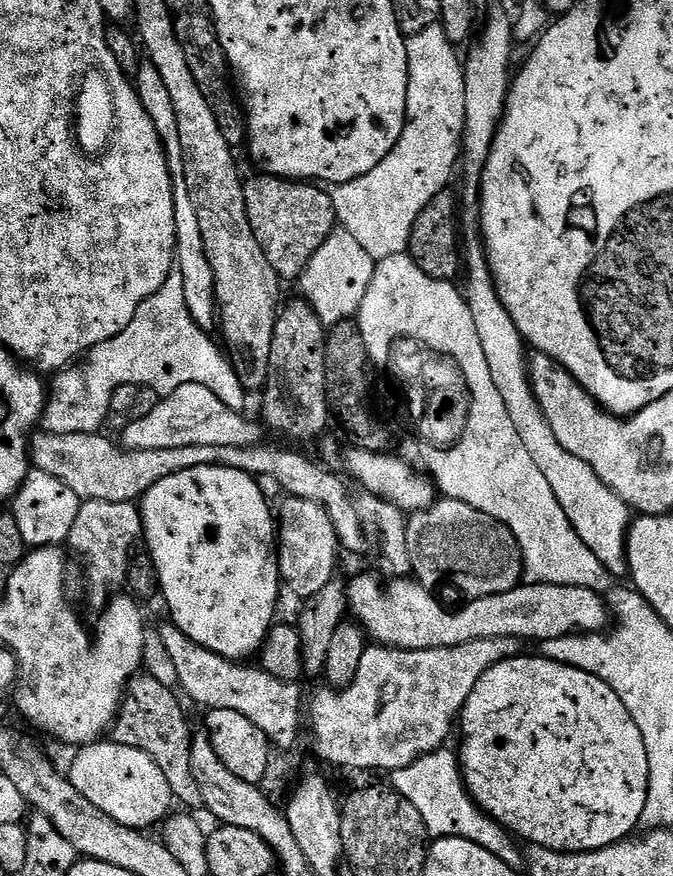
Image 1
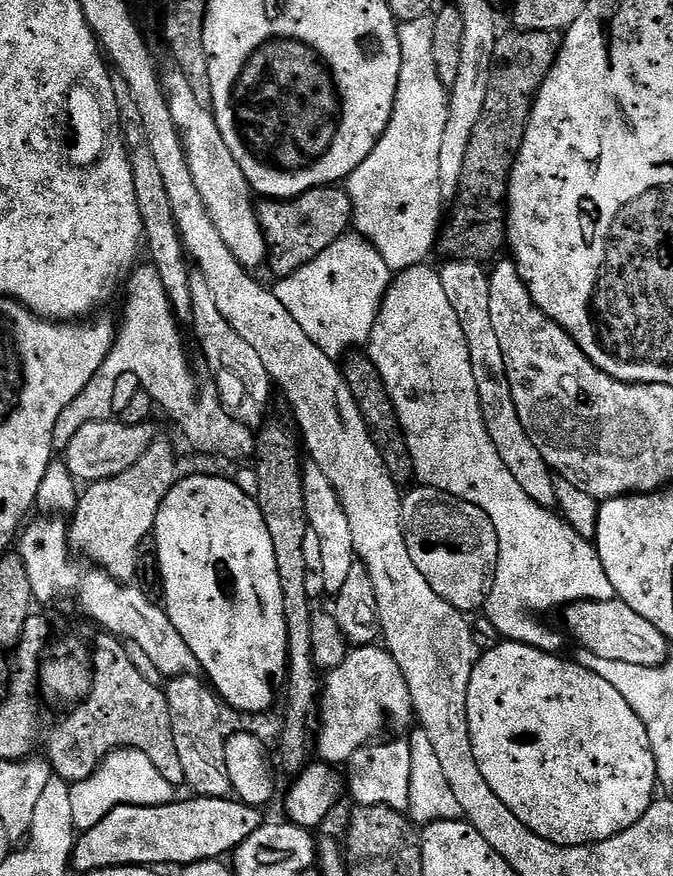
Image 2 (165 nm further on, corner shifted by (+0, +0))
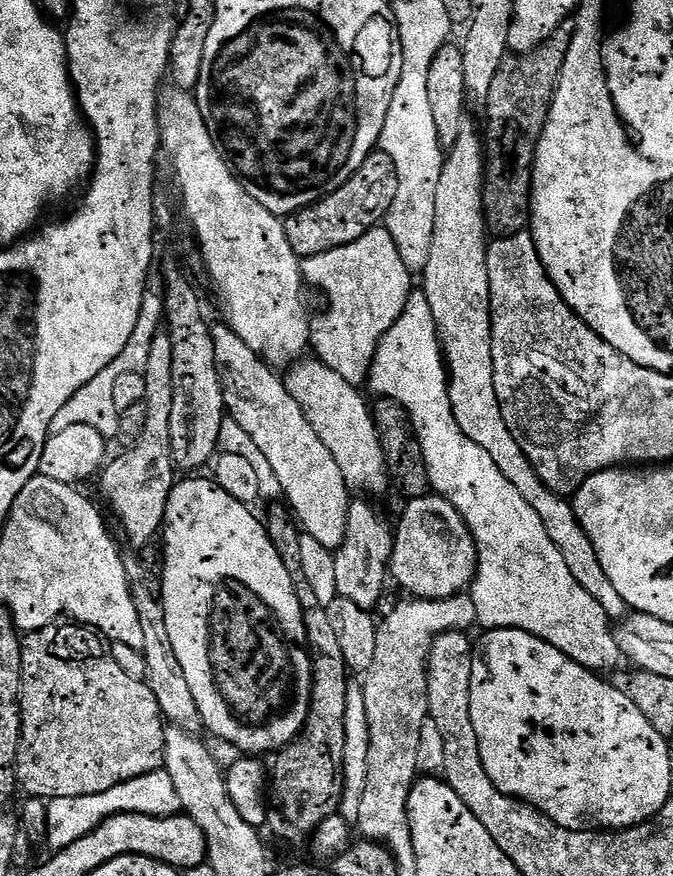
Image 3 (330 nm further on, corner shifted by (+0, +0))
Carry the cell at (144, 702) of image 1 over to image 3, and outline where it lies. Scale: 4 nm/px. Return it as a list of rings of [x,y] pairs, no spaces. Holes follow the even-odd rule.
[[[53,622],[27,633],[23,637],[20,649],[22,650],[22,686],[20,687],[22,738],[18,746],[16,783],[19,791],[25,792],[23,794],[25,797],[47,802],[54,798],[82,798],[90,794],[102,794],[106,790],[114,790],[114,786],[122,782],[130,782],[139,776],[163,769],[166,721],[160,712],[158,698],[154,698],[154,690],[150,690],[150,686],[145,681],[129,678],[118,667],[118,662],[114,662],[112,644],[105,640],[95,628],[79,622]]]

